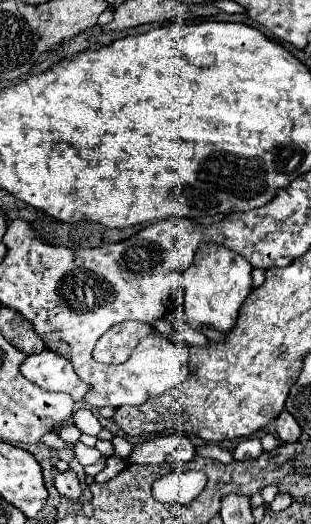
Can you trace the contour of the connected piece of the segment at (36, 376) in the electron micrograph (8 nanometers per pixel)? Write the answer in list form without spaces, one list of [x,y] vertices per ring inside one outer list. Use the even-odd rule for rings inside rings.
[[[42,350],[40,354],[28,356],[20,364],[20,372],[32,384],[36,384],[44,390],[64,392],[64,394],[72,396],[74,402],[82,400],[84,394],[90,390],[90,386],[78,378],[72,364],[64,356],[60,356],[52,350]]]

